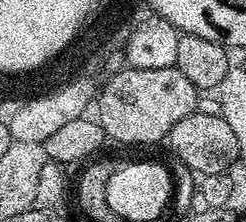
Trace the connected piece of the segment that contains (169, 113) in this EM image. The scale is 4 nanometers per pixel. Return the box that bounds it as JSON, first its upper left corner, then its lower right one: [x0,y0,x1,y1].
[96,67,199,145]

